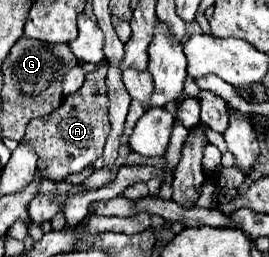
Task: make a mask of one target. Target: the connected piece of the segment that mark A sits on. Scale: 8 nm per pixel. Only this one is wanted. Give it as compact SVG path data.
M99 64L97 70L85 74L85 82L79 88L79 92L65 98L63 104L49 116L29 122L25 142L29 142L35 148L39 156L37 168L45 178L61 182L65 176L81 172L83 168L91 166L103 154L103 146L111 130L111 122L107 116L109 114L109 98L105 86L107 70L109 70L107 64Z

